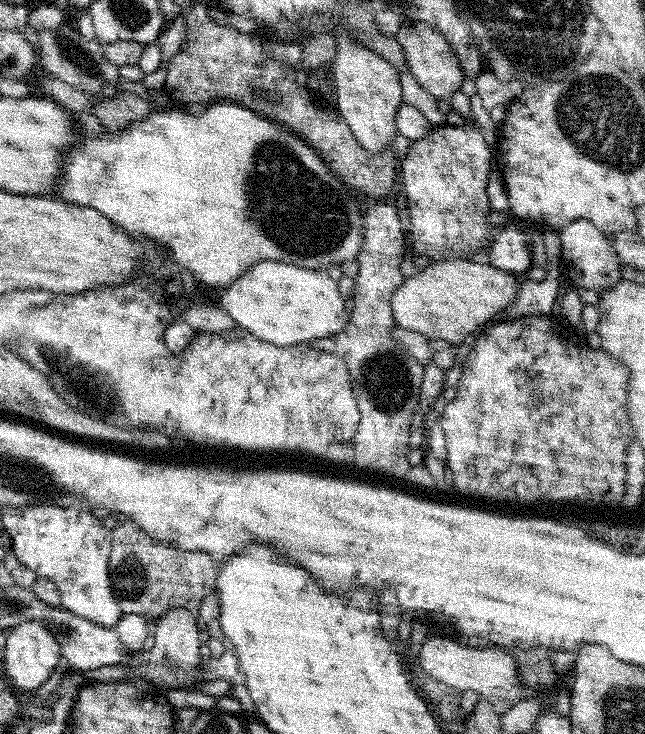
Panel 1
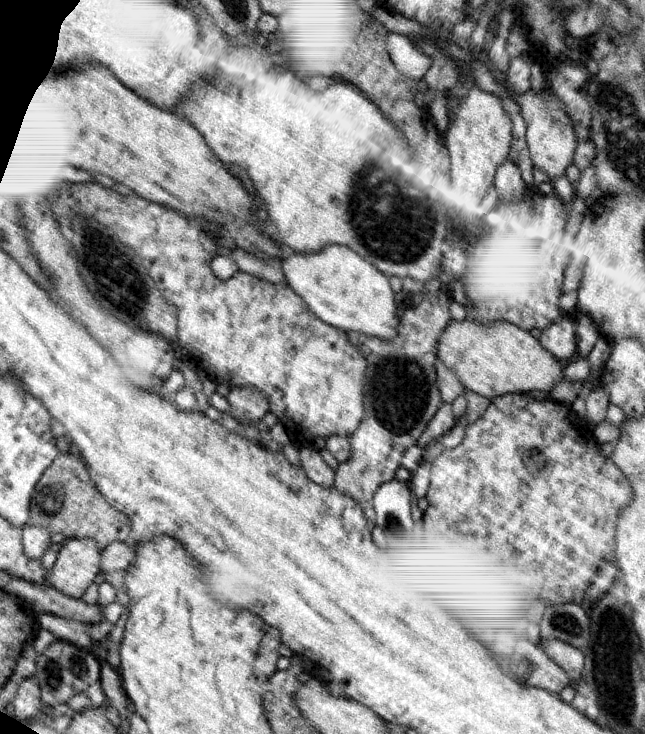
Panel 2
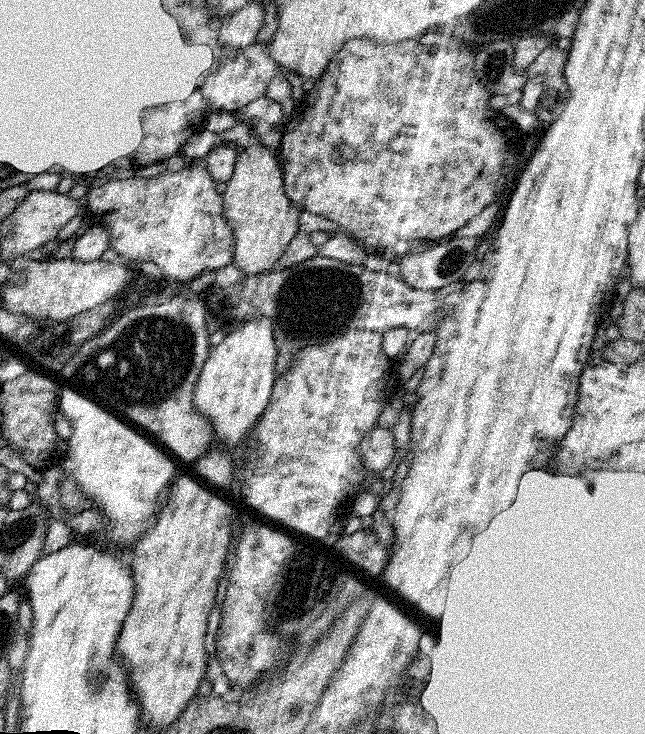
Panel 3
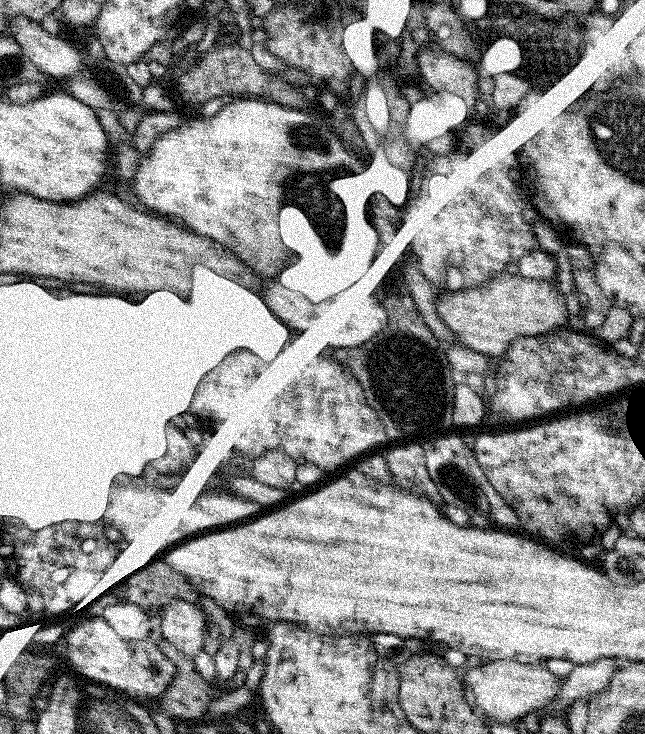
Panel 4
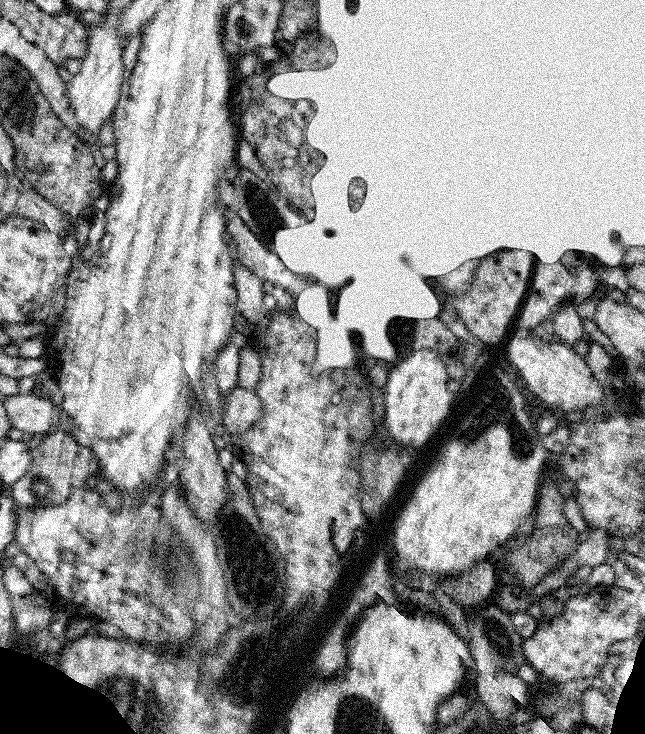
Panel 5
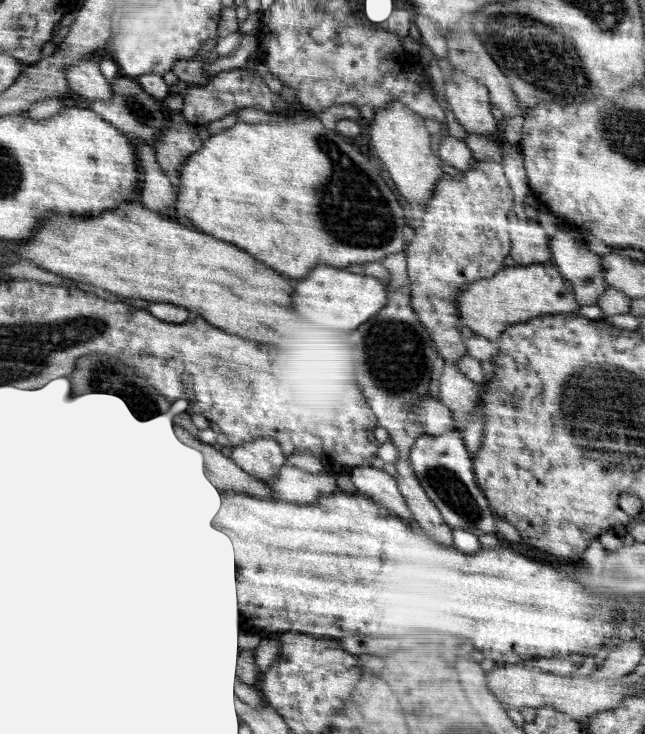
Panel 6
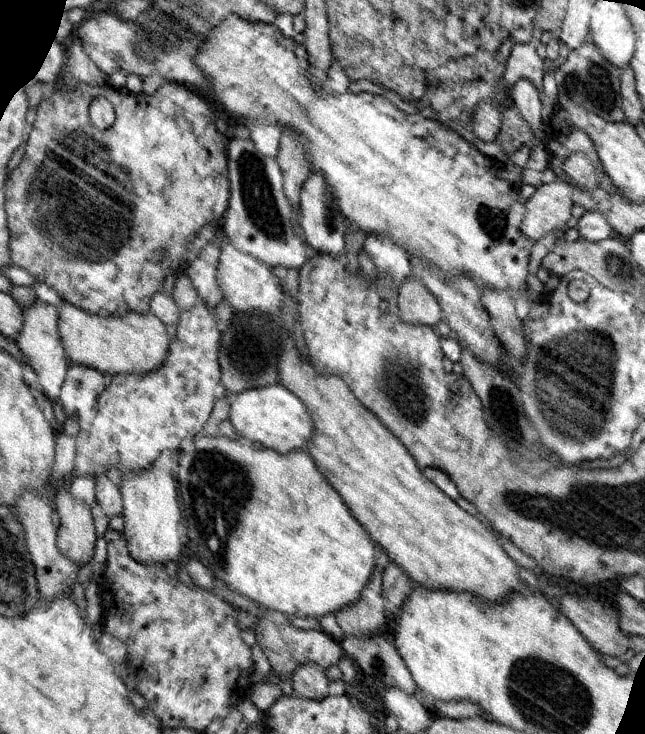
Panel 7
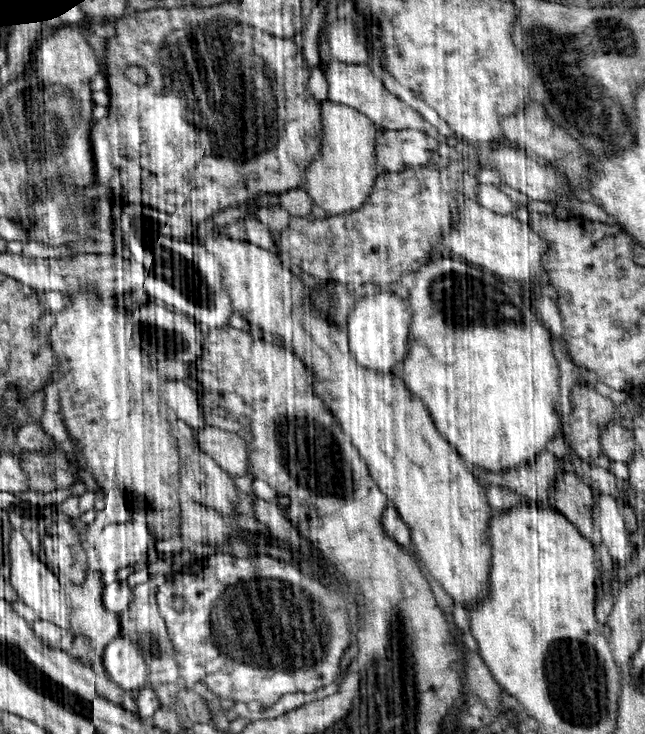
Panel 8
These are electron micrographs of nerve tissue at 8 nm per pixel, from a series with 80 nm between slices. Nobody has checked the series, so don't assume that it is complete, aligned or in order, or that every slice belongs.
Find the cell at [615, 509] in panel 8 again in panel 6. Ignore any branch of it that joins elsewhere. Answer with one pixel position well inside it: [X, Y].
[84, 77]

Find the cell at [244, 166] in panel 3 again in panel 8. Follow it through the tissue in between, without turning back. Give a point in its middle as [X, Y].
[338, 179]

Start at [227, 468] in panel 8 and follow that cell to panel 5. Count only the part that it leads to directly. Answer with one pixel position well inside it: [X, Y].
[242, 405]

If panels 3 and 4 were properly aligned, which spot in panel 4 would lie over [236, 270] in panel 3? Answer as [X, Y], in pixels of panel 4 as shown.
[427, 289]

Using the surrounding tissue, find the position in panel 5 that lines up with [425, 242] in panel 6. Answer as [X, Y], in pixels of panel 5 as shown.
[497, 327]

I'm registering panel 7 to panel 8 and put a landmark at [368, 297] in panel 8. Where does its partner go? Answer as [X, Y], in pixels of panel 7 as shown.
[232, 393]

